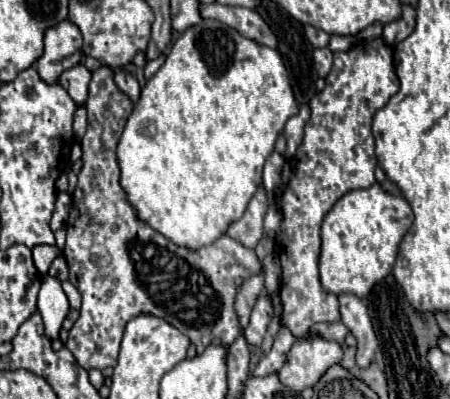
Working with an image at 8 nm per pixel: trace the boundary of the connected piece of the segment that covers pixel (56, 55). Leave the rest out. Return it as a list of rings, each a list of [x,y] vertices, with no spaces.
[[[63,21],[45,33],[45,53],[37,59],[35,69],[45,83],[57,83],[65,69],[81,61],[81,31],[71,21]]]

